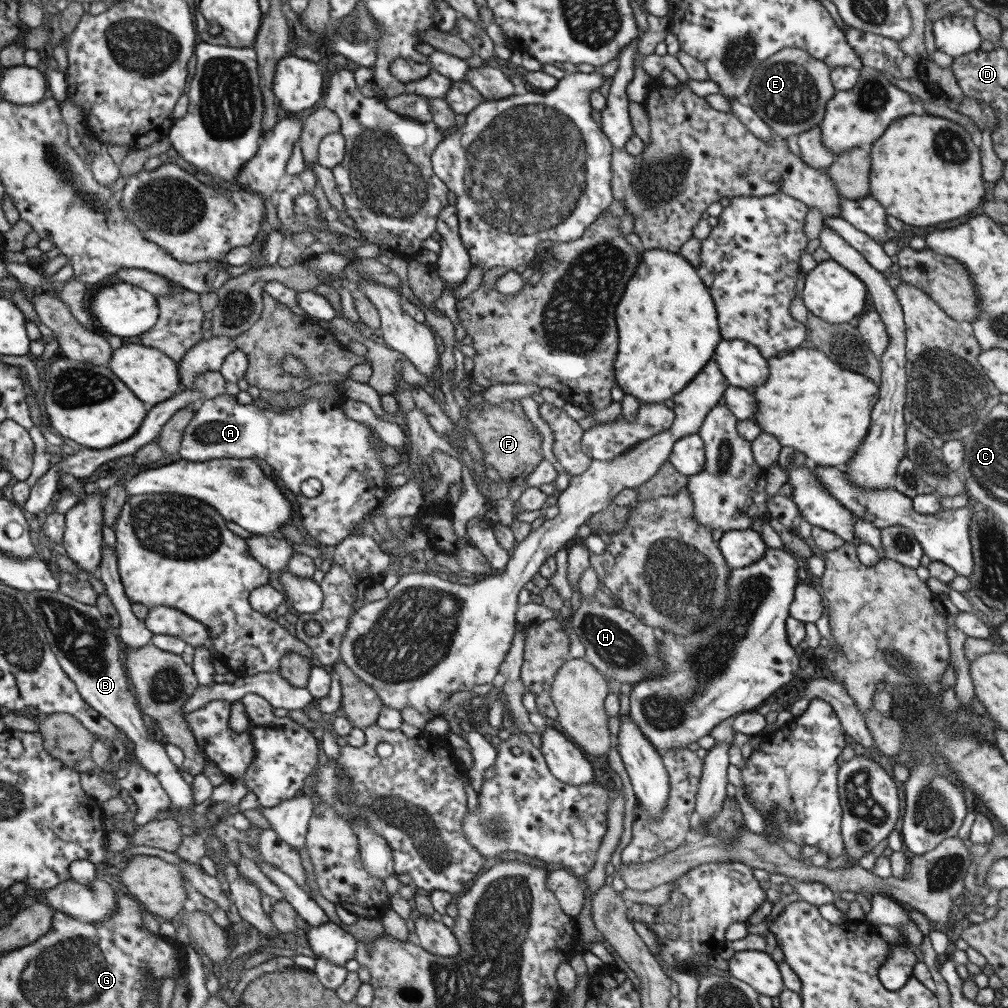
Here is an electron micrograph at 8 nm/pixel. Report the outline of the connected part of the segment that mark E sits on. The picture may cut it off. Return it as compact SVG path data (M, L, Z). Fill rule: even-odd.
M783 48L755 67L743 100L773 135L780 138L798 136L815 125L819 126L823 119L825 103L835 93L830 81L830 69L804 50Z

